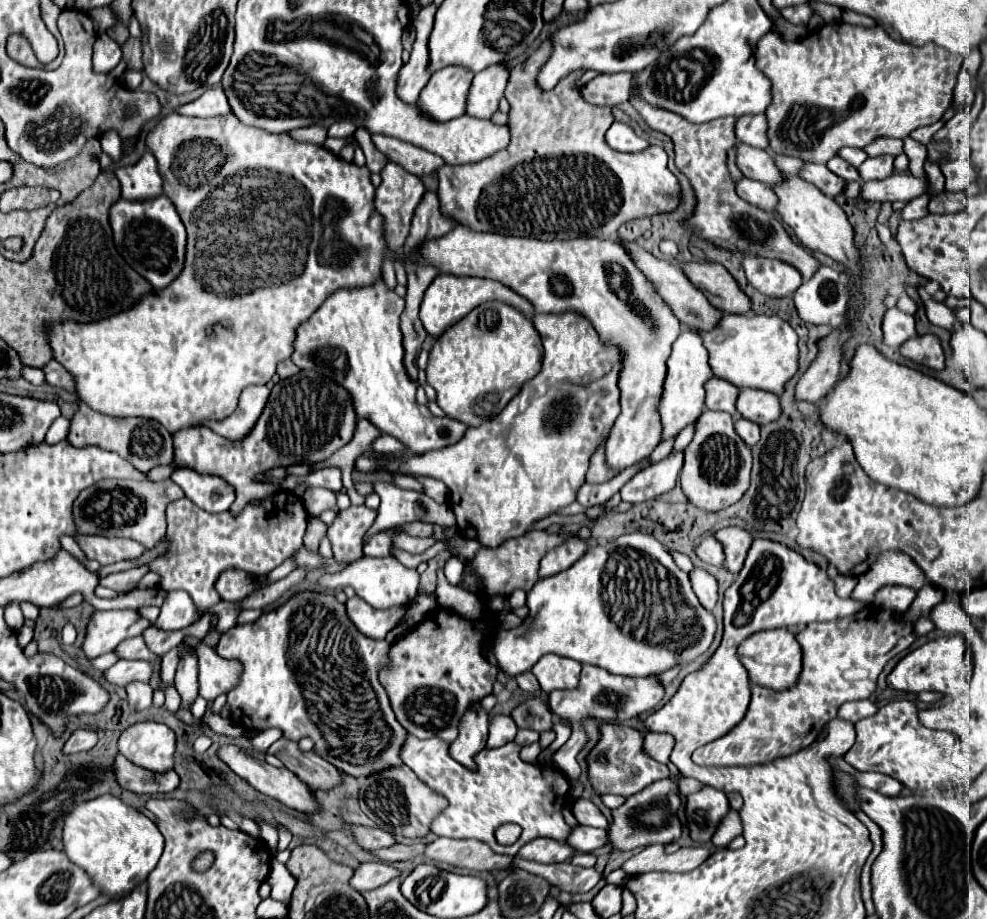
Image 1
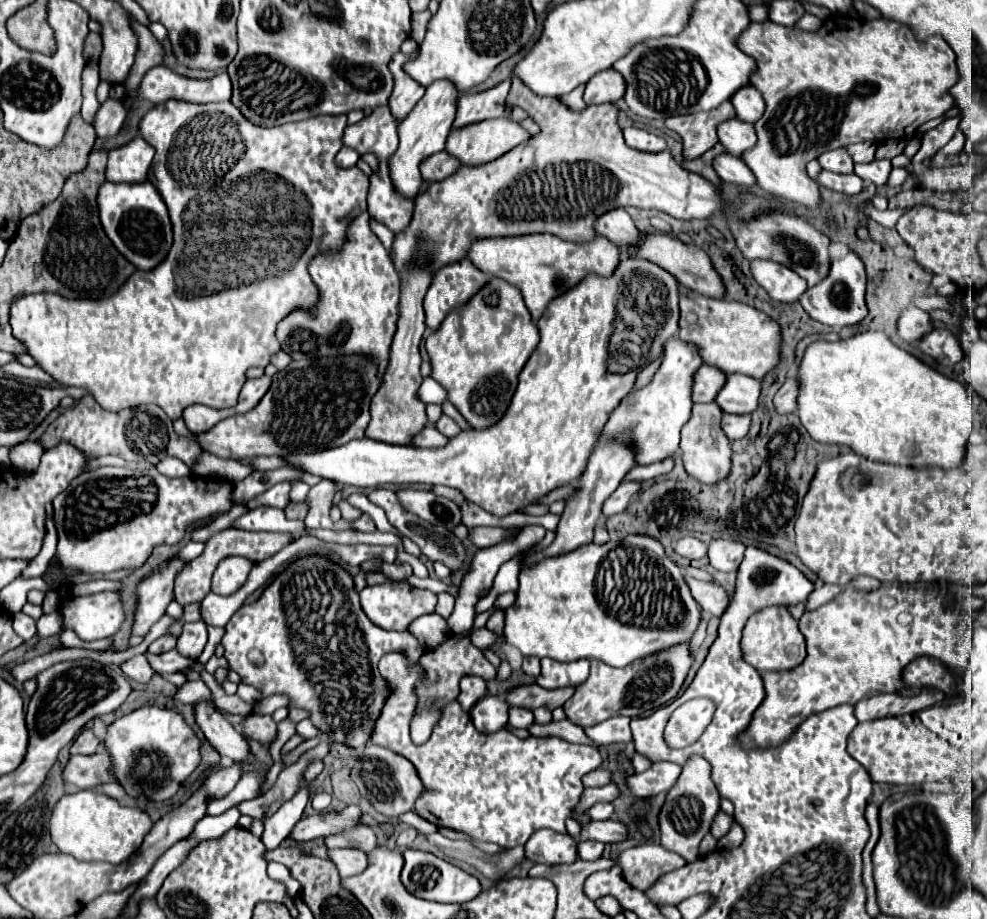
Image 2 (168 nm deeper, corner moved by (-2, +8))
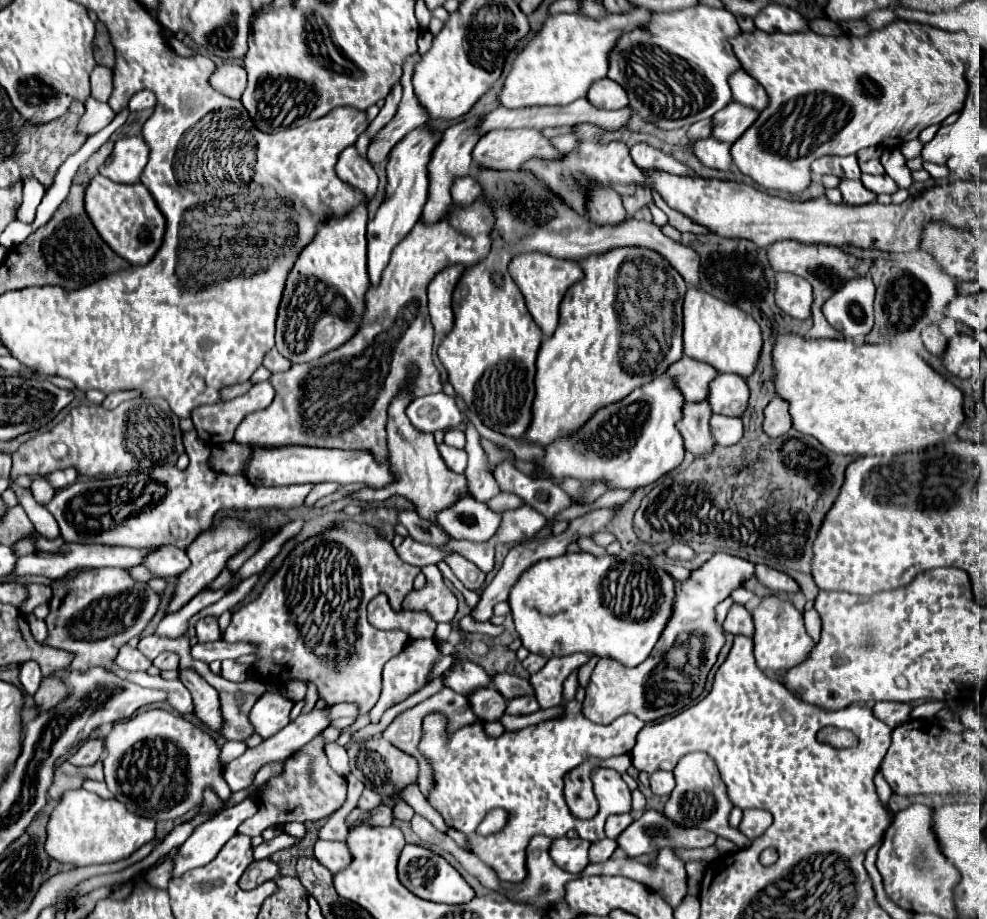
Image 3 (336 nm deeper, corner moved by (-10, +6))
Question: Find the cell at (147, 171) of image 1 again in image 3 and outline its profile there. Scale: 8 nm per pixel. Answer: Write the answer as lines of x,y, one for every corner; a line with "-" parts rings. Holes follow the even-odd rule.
126,137
116,141
114,153
106,165
102,165
100,175
116,183
138,183
142,169
150,157
150,147
142,137

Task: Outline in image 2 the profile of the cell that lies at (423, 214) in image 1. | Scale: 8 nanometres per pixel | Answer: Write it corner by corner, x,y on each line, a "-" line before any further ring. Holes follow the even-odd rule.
420,267
406,269
402,273
402,297
400,297
400,319
398,327
394,333
394,343
390,345
390,367
386,367
384,383
380,391
374,395
372,405
370,405
370,415
372,421
366,429
368,439
376,439
382,443
392,443
392,445
412,445
414,435
424,429
426,425
426,411
424,405
418,399
418,387
422,385
422,375
420,375
420,341
424,335
424,309
422,301
424,295
430,287
432,275

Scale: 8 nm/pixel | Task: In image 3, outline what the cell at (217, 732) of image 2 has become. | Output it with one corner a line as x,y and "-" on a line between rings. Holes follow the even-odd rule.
182,669
180,671
180,681
192,693
196,717
204,725
208,725
212,731
216,731
216,733
222,735
224,717
222,717
222,711
220,711
218,691
212,685
208,685
196,671
190,671
190,669

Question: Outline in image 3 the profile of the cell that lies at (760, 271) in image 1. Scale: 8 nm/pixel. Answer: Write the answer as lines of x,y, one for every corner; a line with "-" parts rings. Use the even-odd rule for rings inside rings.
776,273
776,305
796,319
810,317
812,287
806,279
794,273

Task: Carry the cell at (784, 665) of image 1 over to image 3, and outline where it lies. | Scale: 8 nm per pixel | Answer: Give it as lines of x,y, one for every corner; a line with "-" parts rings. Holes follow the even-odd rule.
766,595
762,603
752,611
752,617
754,617
754,657
758,667
766,675
788,671
810,657
816,643
804,629
802,613
788,599
780,599
778,595

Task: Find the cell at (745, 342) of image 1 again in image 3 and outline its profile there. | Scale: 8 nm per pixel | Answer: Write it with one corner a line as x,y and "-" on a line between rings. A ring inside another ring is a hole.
688,287
684,297
684,353
696,361
710,363
718,373
750,377
762,353
762,329
756,319
740,307

